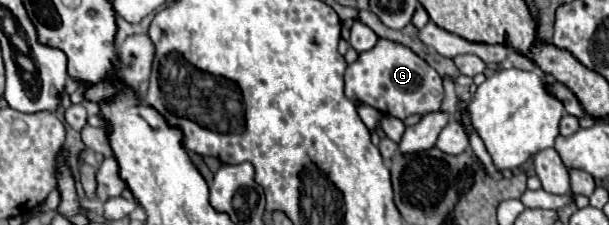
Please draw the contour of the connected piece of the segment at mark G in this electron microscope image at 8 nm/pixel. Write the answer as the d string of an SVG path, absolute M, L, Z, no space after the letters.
M379 38L371 50L359 52L359 58L345 70L345 94L351 100L361 100L375 110L399 120L411 114L427 114L441 108L443 84L441 76L407 46Z

